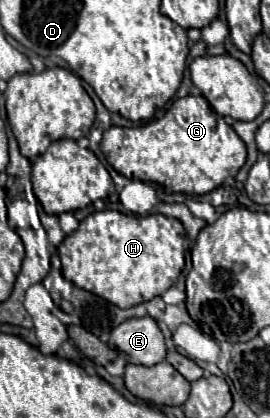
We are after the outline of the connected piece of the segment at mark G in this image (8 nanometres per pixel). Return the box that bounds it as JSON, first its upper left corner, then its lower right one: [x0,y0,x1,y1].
[101,96,247,196]

